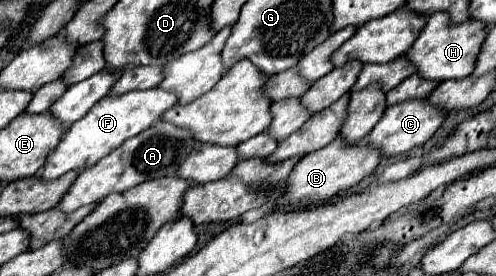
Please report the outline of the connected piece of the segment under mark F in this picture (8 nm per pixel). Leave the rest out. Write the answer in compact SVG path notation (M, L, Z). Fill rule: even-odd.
M162 89L130 91L130 93L124 93L118 97L100 99L80 121L72 123L70 129L64 131L56 149L52 149L52 153L46 157L46 163L40 171L40 179L52 181L68 171L80 171L84 167L96 165L110 151L118 149L126 139L136 137L138 133L148 129L172 105L176 105L174 93L168 93Z

